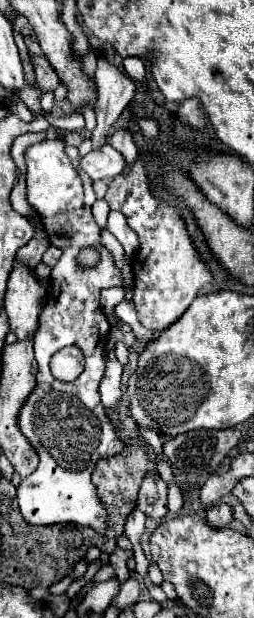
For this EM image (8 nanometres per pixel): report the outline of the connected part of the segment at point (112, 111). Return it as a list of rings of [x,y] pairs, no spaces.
[[[99,57],[95,71],[95,87],[97,87],[97,101],[95,101],[97,127],[93,129],[91,141],[93,147],[97,149],[107,143],[107,135],[113,123],[127,107],[127,103],[133,99],[135,83],[107,59]]]

